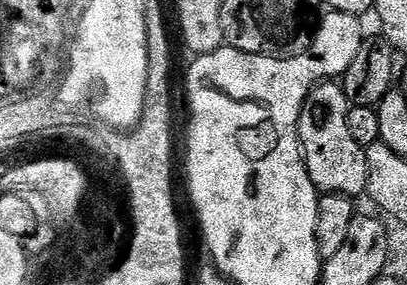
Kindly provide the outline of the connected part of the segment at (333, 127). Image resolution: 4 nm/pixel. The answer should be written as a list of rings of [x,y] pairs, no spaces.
[[[326,79],[307,95],[299,115],[297,134],[314,187],[322,194],[346,193],[357,199],[367,190],[367,155],[363,146],[355,143],[351,127],[347,127],[350,108],[344,88],[336,80]]]

